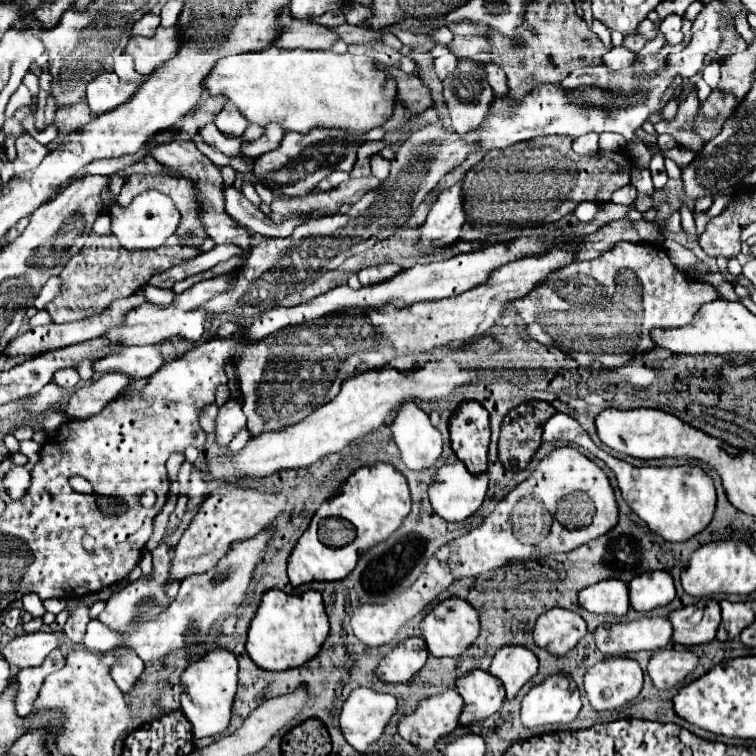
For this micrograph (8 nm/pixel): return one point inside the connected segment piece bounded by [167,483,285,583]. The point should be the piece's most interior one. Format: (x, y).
(230, 515)

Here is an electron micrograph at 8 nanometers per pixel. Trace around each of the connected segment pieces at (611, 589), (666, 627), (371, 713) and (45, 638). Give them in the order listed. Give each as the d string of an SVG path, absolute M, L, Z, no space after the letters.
M605 579L579 591L579 605L591 613L625 615L629 609L627 583L619 579Z
M641 617L633 621L605 623L595 629L595 645L605 655L633 651L659 651L669 645L673 635L669 619Z
M357 687L343 703L339 725L349 745L365 753L369 743L375 743L389 717L397 709L397 699L389 693L377 693L367 687Z
M39 631L33 635L17 635L3 649L3 657L9 661L11 669L17 667L37 667L43 659L59 647L59 637L55 633Z

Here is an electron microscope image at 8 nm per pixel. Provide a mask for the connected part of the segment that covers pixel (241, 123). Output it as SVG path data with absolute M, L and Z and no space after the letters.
M226 103L215 117L215 125L227 137L240 137L248 122L235 106Z

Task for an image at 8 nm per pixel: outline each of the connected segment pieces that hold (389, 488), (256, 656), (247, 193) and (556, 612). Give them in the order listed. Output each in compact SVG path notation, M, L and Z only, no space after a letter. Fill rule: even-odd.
M375 463L359 467L353 475L349 475L343 481L337 493L331 495L315 511L307 531L293 547L287 563L291 585L297 587L309 581L343 579L345 575L349 575L349 571L353 571L357 559L369 547L383 543L401 525L401 519L405 519L409 509L411 509L411 497L403 473L399 473L391 463ZM329 533L333 535L329 537Z
M269 589L263 593L259 609L249 623L245 649L261 669L285 671L289 667L299 667L301 663L313 659L313 655L325 643L327 633L329 623L319 591L307 591L299 597L287 595L281 589Z
M245 178L240 179L240 181L242 182L242 192L244 196L247 197L254 205L259 207L261 204L261 199L258 196L254 185Z
M549 609L535 623L535 643L555 655L565 655L587 633L579 613L569 609Z

